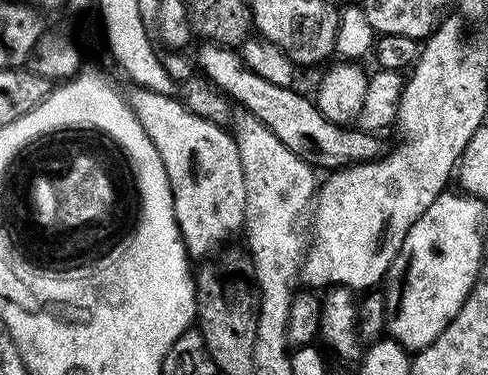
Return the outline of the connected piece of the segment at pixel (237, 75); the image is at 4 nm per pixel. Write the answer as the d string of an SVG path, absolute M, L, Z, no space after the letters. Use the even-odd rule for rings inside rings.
M201 45L196 54L196 62L200 65L199 73L209 78L223 94L237 107L254 115L294 156L306 160L314 168L324 172L332 172L337 168L351 166L358 162L372 162L385 153L386 145L379 133L361 130L359 128L345 128L339 122L326 120L322 112L316 107L315 101L280 82L271 82L263 78L256 70L251 70L235 49L226 46ZM240 105L240 106L239 106ZM353 129L353 130L352 130ZM321 166L321 167L320 167Z

